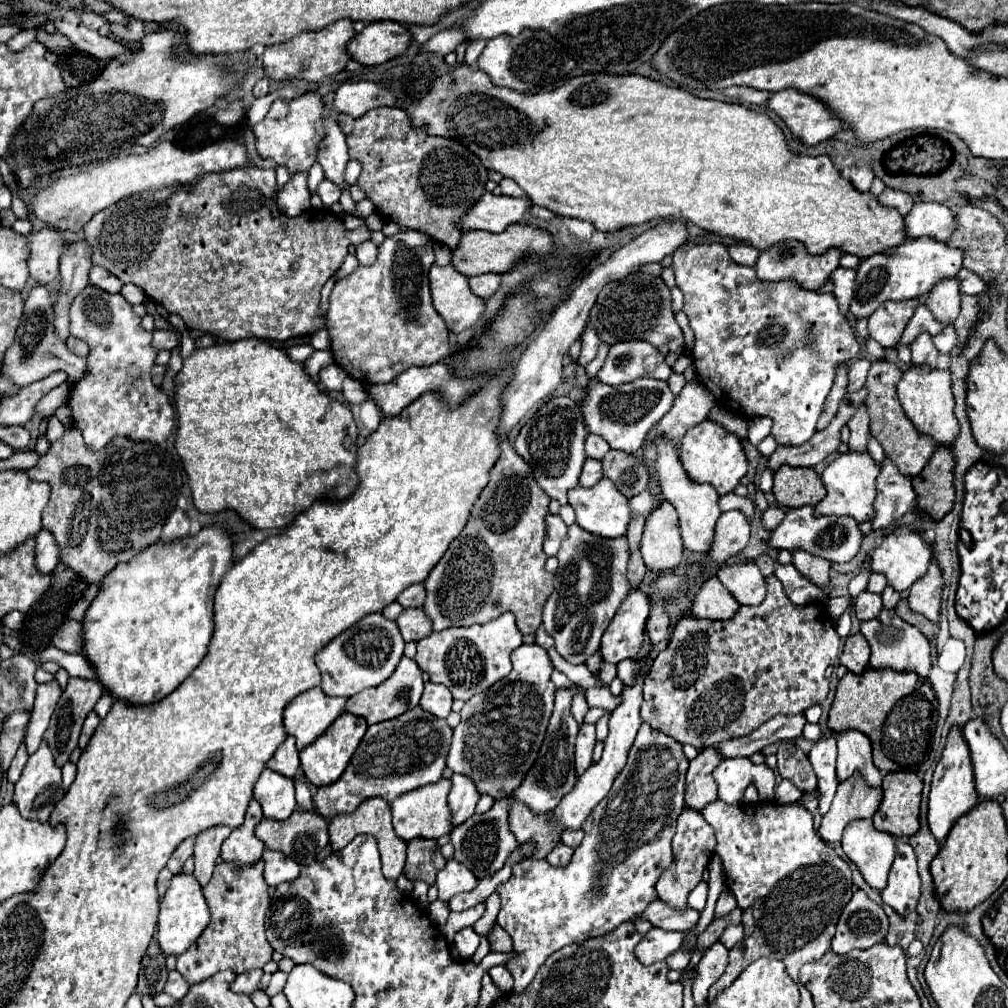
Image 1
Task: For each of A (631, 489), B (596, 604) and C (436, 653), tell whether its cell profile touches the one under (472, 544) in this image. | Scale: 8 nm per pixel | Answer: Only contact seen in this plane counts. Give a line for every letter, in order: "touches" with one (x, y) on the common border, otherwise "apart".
A: apart
B: touches (547, 600)
C: touches (485, 622)

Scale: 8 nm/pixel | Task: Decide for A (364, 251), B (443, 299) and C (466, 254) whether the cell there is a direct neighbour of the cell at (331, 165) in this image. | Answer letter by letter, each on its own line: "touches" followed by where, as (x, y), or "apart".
A: apart
B: apart
C: apart

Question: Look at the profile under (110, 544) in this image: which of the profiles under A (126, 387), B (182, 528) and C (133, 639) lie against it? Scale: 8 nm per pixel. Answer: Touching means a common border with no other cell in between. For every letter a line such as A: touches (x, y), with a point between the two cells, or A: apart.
A: touches (110, 441)
B: touches (165, 521)
C: touches (127, 560)

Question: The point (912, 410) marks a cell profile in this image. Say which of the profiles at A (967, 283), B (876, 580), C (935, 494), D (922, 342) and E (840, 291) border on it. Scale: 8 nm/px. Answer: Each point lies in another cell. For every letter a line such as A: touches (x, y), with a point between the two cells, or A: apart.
A: apart
B: apart
C: touches (945, 446)
D: touches (924, 364)
E: apart

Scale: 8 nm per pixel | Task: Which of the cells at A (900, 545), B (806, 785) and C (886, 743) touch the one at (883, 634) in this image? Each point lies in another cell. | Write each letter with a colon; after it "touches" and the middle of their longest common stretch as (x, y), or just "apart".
A: apart
B: apart
C: touches (900, 671)

